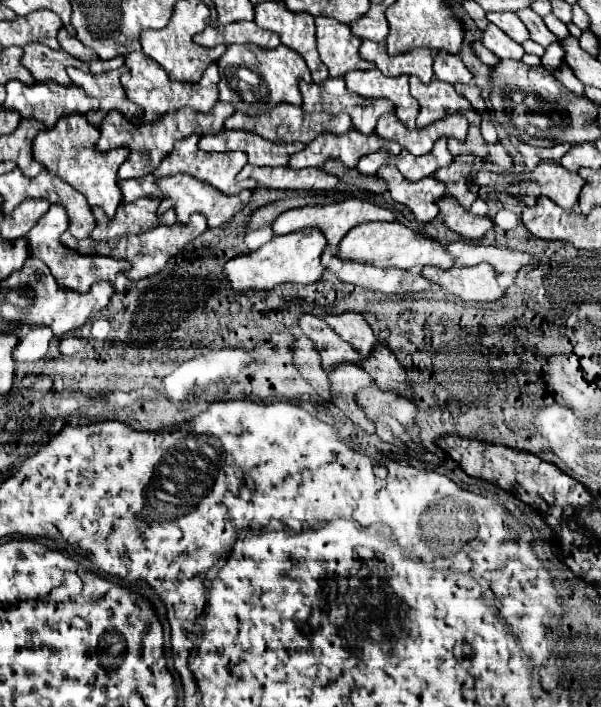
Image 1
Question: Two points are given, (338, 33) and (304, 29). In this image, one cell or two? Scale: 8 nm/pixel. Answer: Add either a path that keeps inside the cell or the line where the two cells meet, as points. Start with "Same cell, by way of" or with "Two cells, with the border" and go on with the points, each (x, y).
Two cells, with the border (314, 17), (314, 23), (316, 26), (316, 47), (319, 51), (321, 60), (325, 63), (325, 66), (327, 66), (328, 68), (329, 77)

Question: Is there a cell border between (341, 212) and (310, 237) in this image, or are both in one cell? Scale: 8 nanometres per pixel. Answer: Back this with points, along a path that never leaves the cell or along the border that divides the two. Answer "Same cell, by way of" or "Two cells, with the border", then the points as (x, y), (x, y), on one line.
Two cells, with the border (274, 235), (285, 235), (304, 230), (305, 228), (315, 227), (326, 238), (327, 250)

